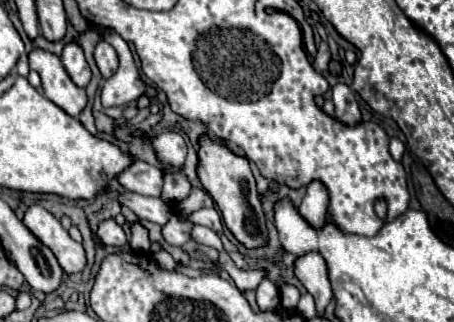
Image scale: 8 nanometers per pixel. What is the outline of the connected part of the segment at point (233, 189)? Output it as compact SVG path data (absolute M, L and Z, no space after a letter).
M203 135L201 149L199 149L199 179L205 191L217 203L217 209L221 211L225 227L235 235L235 239L241 245L245 245L247 249L257 249L257 247L267 245L269 241L267 221L263 215L261 201L257 197L257 187L255 187L253 173L249 169L249 161L245 157L233 155L217 139L209 139L207 135Z

